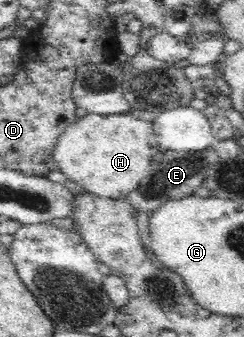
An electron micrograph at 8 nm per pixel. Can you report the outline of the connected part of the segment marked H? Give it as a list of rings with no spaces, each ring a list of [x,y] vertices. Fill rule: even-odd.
[[[129,113],[87,114],[77,118],[57,141],[54,161],[66,179],[85,188],[85,193],[124,199],[149,173],[153,159],[161,153],[152,122]]]

